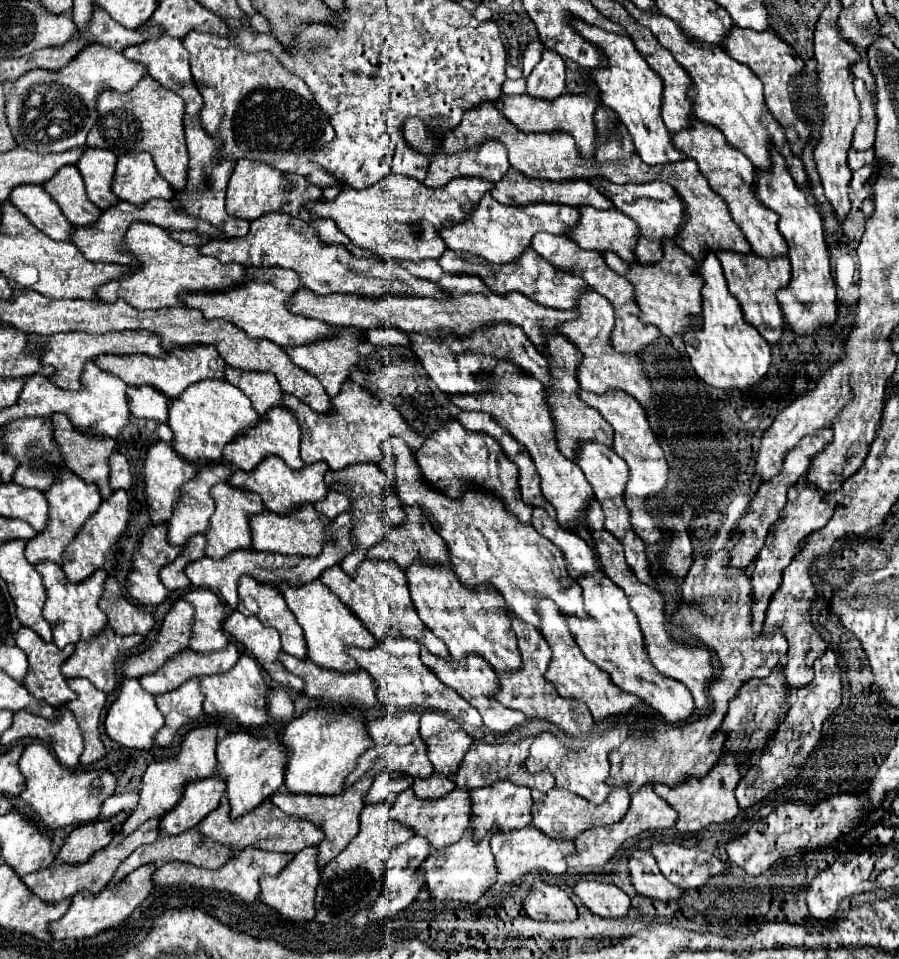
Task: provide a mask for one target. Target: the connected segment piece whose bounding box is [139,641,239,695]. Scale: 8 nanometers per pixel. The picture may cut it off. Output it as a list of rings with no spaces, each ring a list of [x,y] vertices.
[[[229,641],[229,647],[221,651],[209,651],[205,655],[197,655],[183,651],[177,659],[169,659],[157,675],[143,675],[139,681],[145,691],[151,695],[161,695],[167,691],[173,691],[181,683],[185,683],[191,677],[203,677],[203,675],[215,675],[215,673],[225,673],[229,671],[239,659],[239,651],[233,641]]]

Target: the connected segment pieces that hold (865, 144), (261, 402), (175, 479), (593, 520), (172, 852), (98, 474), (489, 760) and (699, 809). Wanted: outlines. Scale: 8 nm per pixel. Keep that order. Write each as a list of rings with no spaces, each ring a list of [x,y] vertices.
[[[855,77],[853,79],[853,85],[855,85],[855,95],[857,95],[857,101],[859,101],[859,123],[855,127],[855,133],[853,133],[853,149],[857,151],[865,151],[865,149],[871,149],[873,143],[875,143],[875,129],[877,129],[877,115],[875,115],[875,107],[873,107],[873,97],[871,93],[865,89],[865,83],[863,79]]]
[[[225,369],[225,381],[239,387],[253,403],[257,415],[265,415],[271,407],[281,407],[281,387],[271,373],[263,371],[243,371],[243,369]]]
[[[157,441],[147,449],[145,463],[143,463],[143,477],[145,477],[145,495],[147,495],[151,521],[153,523],[165,523],[173,513],[173,505],[181,493],[181,485],[195,477],[195,465],[181,459],[175,453],[175,449],[171,447],[171,443]]]
[[[593,499],[593,503],[589,503],[587,507],[587,513],[583,517],[583,523],[585,527],[589,527],[591,531],[597,531],[603,527],[603,511],[601,511],[601,505]]]
[[[197,827],[189,829],[189,831],[183,831],[179,835],[161,835],[155,843],[149,843],[149,845],[143,845],[139,849],[135,849],[121,865],[119,865],[119,871],[115,873],[115,877],[111,879],[109,887],[113,887],[115,883],[119,883],[125,875],[129,875],[131,871],[135,871],[137,867],[141,865],[147,865],[147,863],[163,863],[163,861],[185,861],[185,863],[191,863],[191,865],[197,865],[197,867],[205,867],[205,869],[219,869],[225,861],[229,861],[233,855],[229,855],[229,851],[225,851],[225,847],[217,847],[215,843],[199,843],[201,841],[201,835],[197,835]]]
[[[51,415],[49,417],[53,421],[55,433],[53,433],[53,441],[57,443],[61,457],[65,459],[65,465],[77,475],[81,477],[85,483],[95,483],[103,495],[103,499],[107,499],[111,495],[109,489],[109,463],[107,457],[113,453],[115,441],[113,439],[89,439],[89,435],[81,435],[81,431],[77,431],[71,421],[67,419],[67,415]]]
[[[525,737],[525,739],[519,739],[515,743],[477,739],[475,747],[465,753],[465,757],[461,761],[461,767],[453,773],[453,783],[457,787],[475,789],[475,787],[493,785],[497,779],[507,777],[515,785],[525,785],[525,787],[531,787],[531,789],[549,791],[553,787],[553,775],[549,775],[549,771],[539,771],[537,775],[525,771],[525,759],[529,757],[529,745],[531,745],[531,741],[533,741],[533,737]]]
[[[727,753],[725,757],[719,759],[719,763],[705,777],[685,779],[687,783],[683,787],[675,787],[675,789],[659,783],[659,785],[655,785],[655,793],[659,797],[663,797],[679,813],[679,819],[675,825],[677,831],[683,835],[691,835],[691,833],[705,829],[711,823],[731,823],[735,819],[735,815],[739,813],[739,805],[737,805],[733,791],[743,777],[741,769],[743,769],[743,763],[737,761],[735,755]]]

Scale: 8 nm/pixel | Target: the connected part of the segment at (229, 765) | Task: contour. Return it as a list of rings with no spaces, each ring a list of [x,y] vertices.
[[[247,731],[229,733],[217,743],[217,759],[221,763],[219,777],[227,783],[227,797],[231,803],[231,817],[253,811],[269,795],[279,791],[285,775],[285,751],[281,751],[281,739],[273,737],[253,737]]]

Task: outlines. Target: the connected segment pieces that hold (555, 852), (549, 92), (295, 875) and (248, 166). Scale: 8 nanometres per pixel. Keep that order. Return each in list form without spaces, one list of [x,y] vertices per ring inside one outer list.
[[[533,825],[517,829],[517,831],[509,831],[509,833],[497,831],[491,837],[491,849],[495,853],[499,875],[497,875],[497,883],[491,889],[499,891],[505,883],[521,879],[521,877],[525,877],[527,873],[533,873],[533,871],[545,871],[545,873],[549,873],[553,877],[561,877],[567,871],[567,861],[565,859],[571,857],[573,851],[575,851],[573,843],[575,841],[549,839],[545,833],[537,831],[537,827],[533,827]]]
[[[543,49],[541,61],[527,77],[527,93],[539,99],[555,99],[565,89],[565,61],[555,51]]]
[[[305,847],[295,859],[277,875],[261,879],[261,901],[291,921],[309,921],[315,917],[315,889],[317,889],[317,847]]]
[[[239,159],[231,181],[227,185],[227,213],[245,221],[253,221],[265,213],[281,211],[299,217],[299,209],[313,199],[321,199],[321,189],[301,177],[287,177],[283,171],[269,167],[267,163]]]

